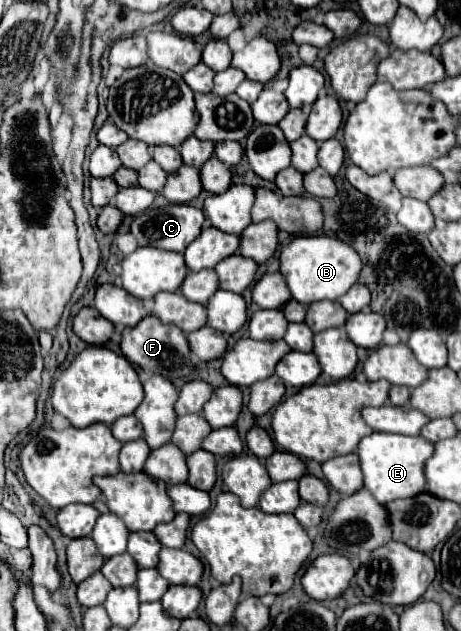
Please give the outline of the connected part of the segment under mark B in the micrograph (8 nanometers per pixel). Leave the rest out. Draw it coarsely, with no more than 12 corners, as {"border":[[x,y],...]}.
{"border":[[327,235],[283,247],[281,273],[303,305],[337,301],[363,267]]}

